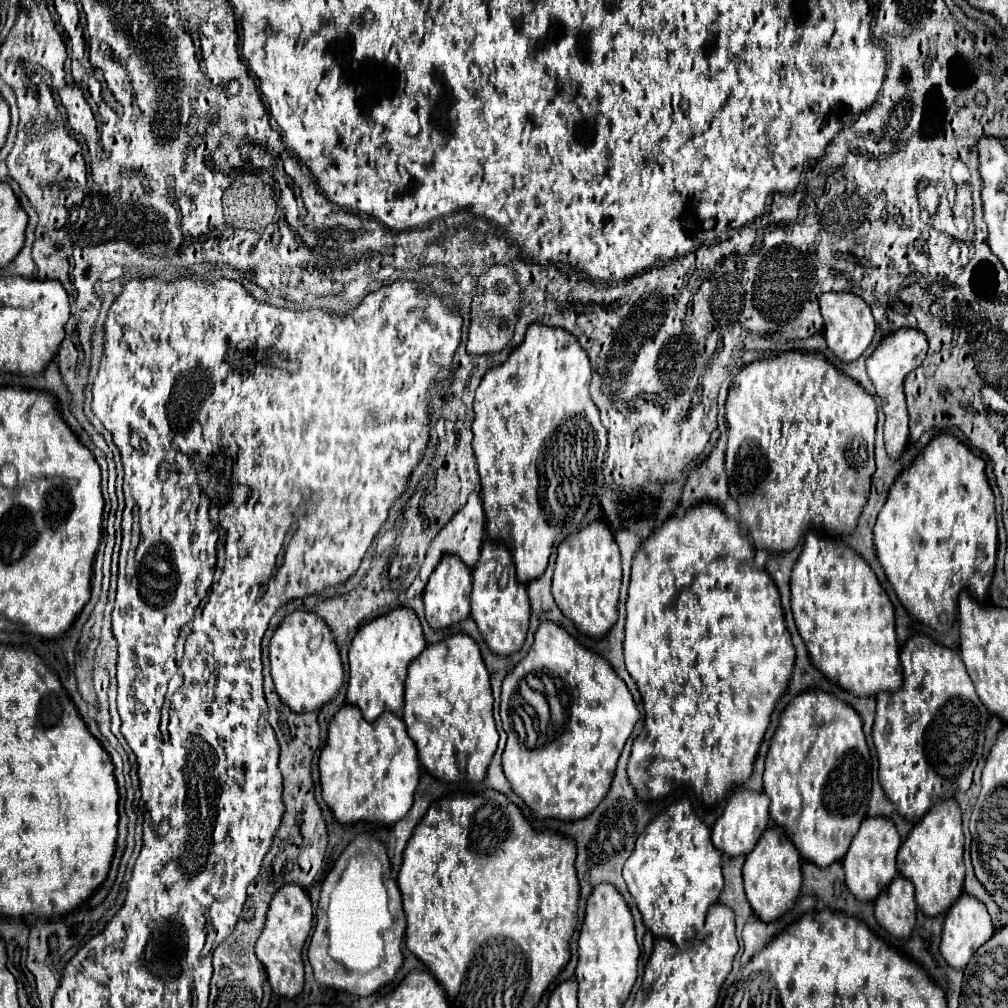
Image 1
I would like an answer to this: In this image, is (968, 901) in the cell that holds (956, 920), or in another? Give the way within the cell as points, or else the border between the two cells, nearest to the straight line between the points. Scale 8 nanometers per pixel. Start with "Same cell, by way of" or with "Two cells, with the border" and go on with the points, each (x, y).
Same cell, by way of (962, 921)

